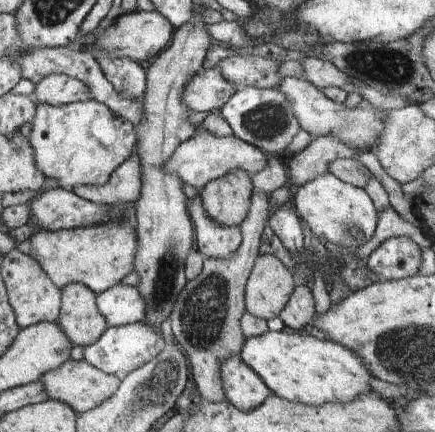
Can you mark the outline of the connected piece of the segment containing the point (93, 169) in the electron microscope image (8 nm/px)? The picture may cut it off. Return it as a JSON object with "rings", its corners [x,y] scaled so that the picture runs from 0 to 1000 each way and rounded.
{"rings":[[[218,229],[145,241],[136,245],[99,241],[99,236],[85,238],[80,271],[76,278],[71,278],[71,289],[71,308],[64,319],[69,322],[71,343],[76,343],[80,354],[80,384],[87,384],[87,391],[97,394],[99,403],[106,403],[113,412],[124,412],[133,421],[133,431],[145,433],[149,440],[159,440],[152,435],[172,435],[172,431],[191,428],[241,431],[241,426],[251,421],[255,403],[264,398],[264,391],[274,389],[274,384],[278,384],[278,380],[283,380],[283,375],[287,375],[297,361],[301,361],[301,352],[306,352],[306,338],[310,338],[310,296],[306,296],[306,287],[301,287],[301,282],[292,282],[292,278],[283,278],[280,269],[264,269],[244,238],[228,236]]]}

